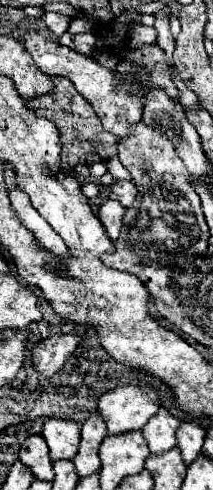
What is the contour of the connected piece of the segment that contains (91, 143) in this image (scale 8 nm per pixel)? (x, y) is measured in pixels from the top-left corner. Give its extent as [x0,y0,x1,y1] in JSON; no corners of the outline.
[26,77,118,171]

